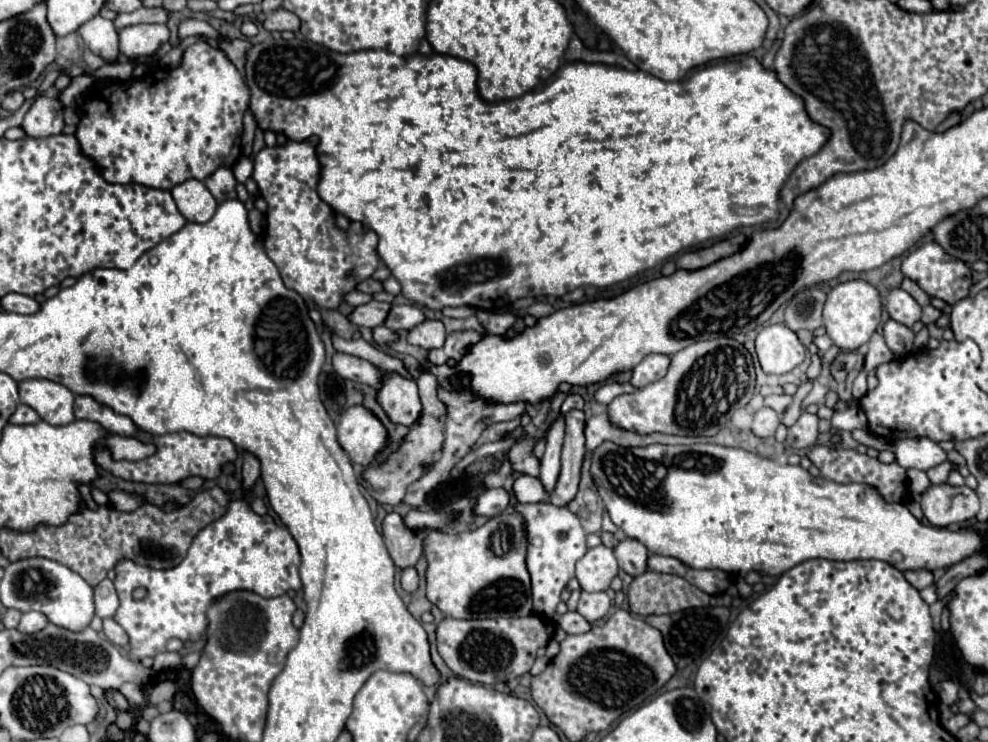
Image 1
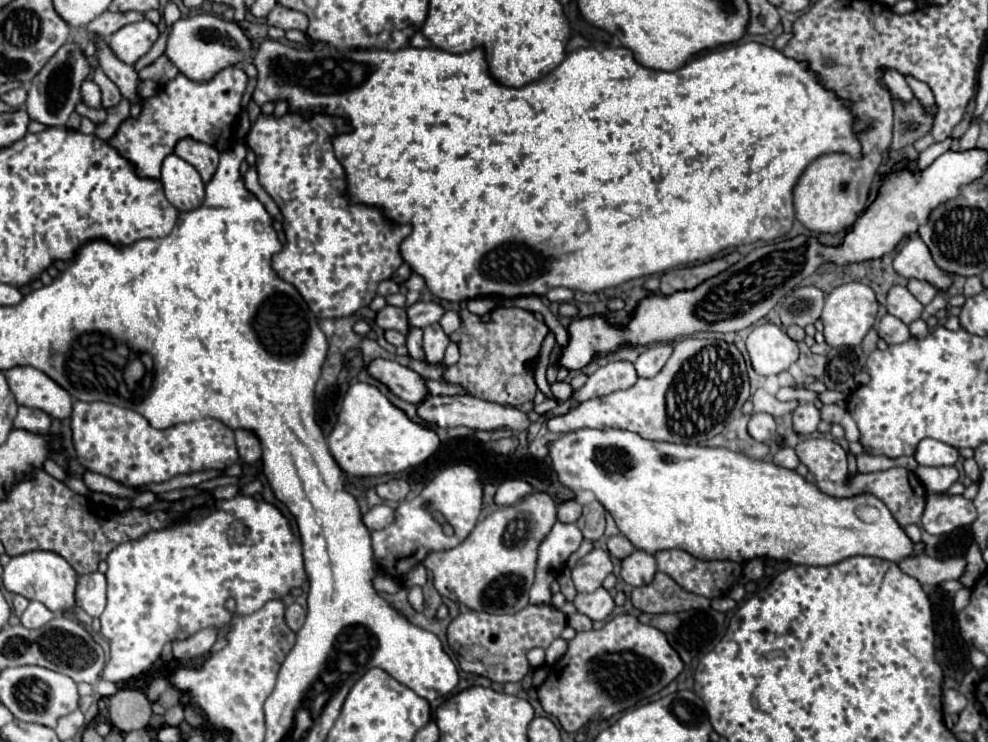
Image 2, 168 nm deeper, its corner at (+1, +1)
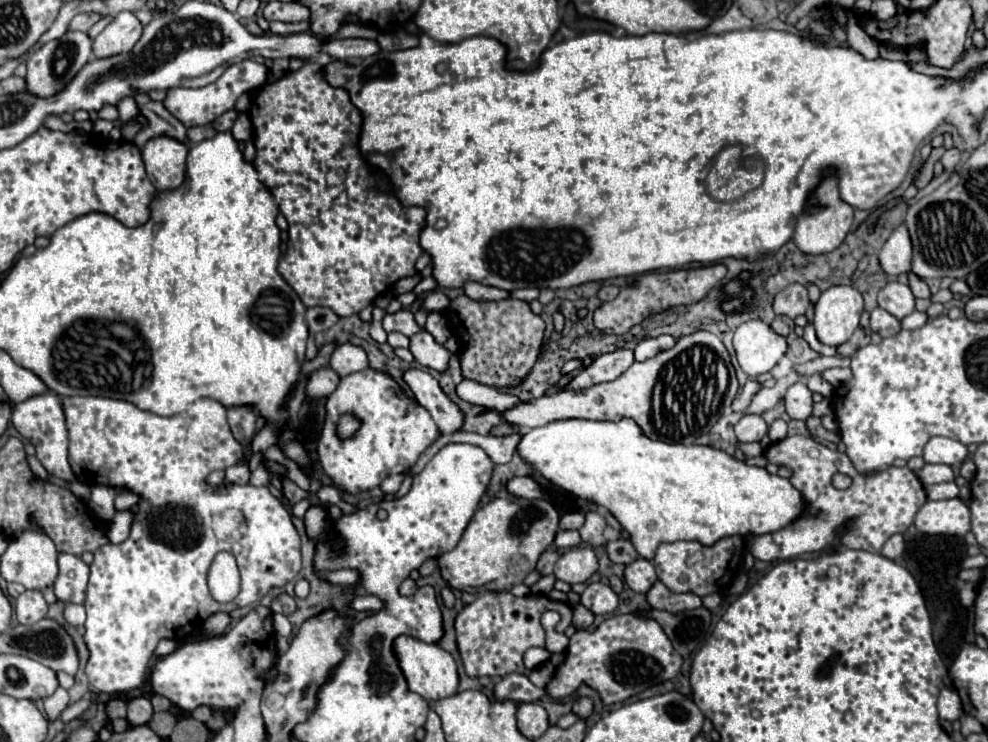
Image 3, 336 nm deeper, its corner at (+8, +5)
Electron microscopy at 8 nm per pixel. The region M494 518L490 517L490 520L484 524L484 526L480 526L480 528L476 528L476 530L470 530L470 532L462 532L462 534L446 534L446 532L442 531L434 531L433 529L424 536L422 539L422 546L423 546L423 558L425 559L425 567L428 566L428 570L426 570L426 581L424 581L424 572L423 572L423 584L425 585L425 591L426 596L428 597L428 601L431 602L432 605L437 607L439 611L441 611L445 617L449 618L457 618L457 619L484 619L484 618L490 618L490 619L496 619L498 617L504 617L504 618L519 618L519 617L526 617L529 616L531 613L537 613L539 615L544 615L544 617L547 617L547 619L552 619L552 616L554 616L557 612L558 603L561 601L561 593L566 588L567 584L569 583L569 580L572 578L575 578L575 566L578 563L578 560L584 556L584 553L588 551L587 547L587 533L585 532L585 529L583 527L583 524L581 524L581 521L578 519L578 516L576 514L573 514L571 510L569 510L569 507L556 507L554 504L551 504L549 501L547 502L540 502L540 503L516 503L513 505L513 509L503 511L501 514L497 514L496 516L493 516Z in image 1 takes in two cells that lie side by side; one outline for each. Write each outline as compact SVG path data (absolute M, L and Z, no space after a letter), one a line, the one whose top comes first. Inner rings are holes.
M549 501L540 503L516 503L513 510L525 518L528 550L526 555L527 570L531 576L533 613L552 619L557 612L561 593L569 580L575 578L575 566L588 551L587 533L569 507L556 507Z
M510 509L507 511L503 511L501 514L497 514L496 516L493 516L494 518L490 517L490 520L484 524L484 526L480 526L480 528L476 528L476 530L470 530L470 532L462 532L462 534L446 534L446 532L442 531L434 531L433 529L424 536L422 539L422 546L423 546L423 558L425 559L425 567L428 566L428 570L426 570L426 581L424 581L424 572L423 572L423 584L425 585L425 591L426 596L428 597L428 601L431 602L432 605L437 607L439 611L441 611L445 617L449 618L457 618L457 619L484 619L484 618L490 618L490 619L496 619L498 617L504 617L504 618L519 618L519 617L526 617L529 616L529 614L533 613L533 598L531 593L531 576L530 573L527 570L527 564L526 564L526 555L528 550L528 539L527 539L527 529L525 529L525 518L519 514L519 512Z

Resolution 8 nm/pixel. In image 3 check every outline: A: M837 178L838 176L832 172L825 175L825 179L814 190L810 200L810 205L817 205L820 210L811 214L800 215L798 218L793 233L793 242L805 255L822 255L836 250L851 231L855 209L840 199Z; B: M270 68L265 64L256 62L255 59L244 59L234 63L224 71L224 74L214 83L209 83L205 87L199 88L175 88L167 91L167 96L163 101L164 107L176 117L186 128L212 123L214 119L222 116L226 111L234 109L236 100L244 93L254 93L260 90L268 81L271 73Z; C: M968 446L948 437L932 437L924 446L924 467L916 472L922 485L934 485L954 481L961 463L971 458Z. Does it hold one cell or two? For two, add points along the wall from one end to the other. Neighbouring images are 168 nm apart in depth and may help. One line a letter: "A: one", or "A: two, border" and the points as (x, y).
A: one
B: one
C: two, border (925, 463), (944, 463), (955, 467)

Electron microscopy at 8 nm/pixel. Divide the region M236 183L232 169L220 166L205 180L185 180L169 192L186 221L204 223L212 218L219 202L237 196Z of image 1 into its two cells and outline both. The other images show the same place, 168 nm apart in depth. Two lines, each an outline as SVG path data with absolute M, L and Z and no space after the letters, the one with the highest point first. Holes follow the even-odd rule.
M220 166L203 180L204 187L208 188L208 191L218 202L237 196L236 183L237 180L232 173L232 169L227 168L227 166Z
M185 180L169 192L186 221L204 223L210 220L219 203L201 180Z

